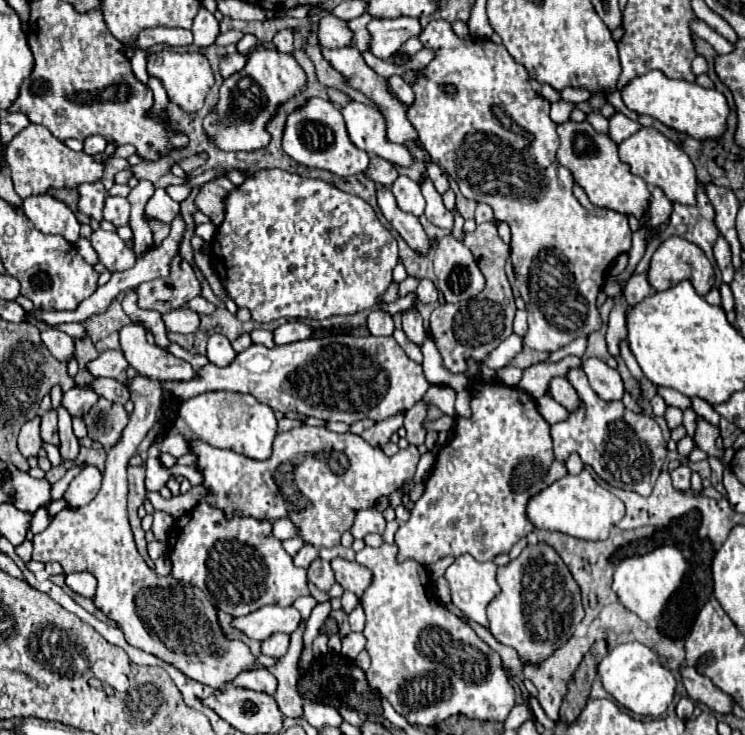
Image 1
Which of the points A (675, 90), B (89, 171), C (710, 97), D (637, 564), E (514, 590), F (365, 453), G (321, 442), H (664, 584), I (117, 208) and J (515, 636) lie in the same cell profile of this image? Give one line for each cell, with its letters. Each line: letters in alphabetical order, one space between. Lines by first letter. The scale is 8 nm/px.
A C
B
D H
E J
F G
I

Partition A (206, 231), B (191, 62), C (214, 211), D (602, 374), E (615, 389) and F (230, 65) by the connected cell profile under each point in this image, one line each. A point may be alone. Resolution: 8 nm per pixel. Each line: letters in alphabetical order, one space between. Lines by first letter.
A
B
C
D E
F

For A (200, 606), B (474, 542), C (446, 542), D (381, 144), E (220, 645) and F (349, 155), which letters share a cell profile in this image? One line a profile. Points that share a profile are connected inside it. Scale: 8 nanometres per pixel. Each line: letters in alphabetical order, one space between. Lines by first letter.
A E
B C
D
F

